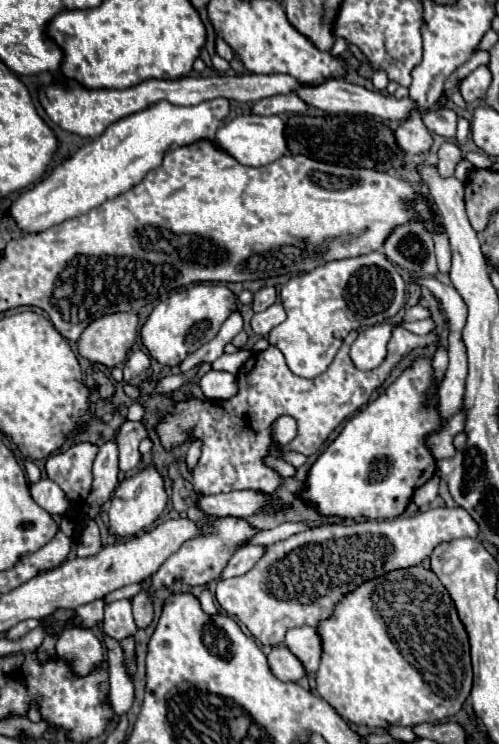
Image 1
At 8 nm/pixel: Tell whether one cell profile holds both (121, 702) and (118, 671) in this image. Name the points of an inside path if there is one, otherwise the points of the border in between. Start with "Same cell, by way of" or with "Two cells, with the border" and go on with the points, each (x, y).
Same cell, by way of (121, 687)

